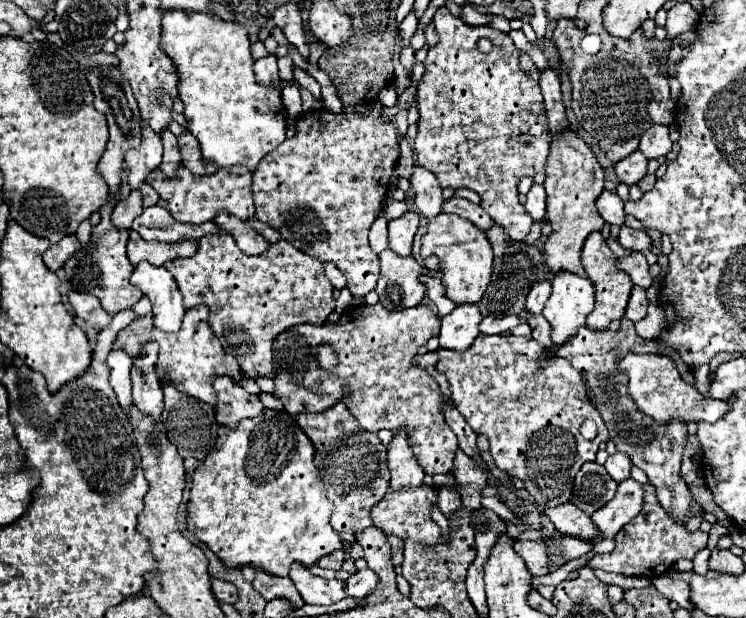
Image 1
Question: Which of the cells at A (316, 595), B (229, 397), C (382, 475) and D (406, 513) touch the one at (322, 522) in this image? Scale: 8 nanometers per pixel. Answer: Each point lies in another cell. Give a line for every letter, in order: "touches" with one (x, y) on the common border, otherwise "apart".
A: touches (299, 563)
B: touches (242, 419)
C: touches (319, 475)
D: apart

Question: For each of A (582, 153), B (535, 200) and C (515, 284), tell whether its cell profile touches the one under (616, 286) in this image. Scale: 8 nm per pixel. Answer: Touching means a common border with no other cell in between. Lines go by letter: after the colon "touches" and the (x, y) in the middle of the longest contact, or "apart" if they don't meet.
A: touches (581, 251)
B: apart
C: apart

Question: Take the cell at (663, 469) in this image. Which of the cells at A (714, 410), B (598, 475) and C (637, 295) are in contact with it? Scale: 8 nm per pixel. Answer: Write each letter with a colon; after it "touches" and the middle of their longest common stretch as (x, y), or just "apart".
A: touches (627, 377)
B: apart
C: touches (628, 318)

